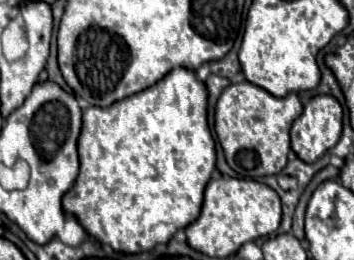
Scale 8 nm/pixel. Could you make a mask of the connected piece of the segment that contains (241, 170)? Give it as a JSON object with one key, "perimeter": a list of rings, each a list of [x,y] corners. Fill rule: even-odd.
{"perimeter":[[[249,81],[225,87],[215,105],[215,133],[223,147],[227,165],[245,179],[281,173],[287,165],[289,129],[301,111],[303,105],[295,93],[289,93],[287,97],[273,97]]]}

